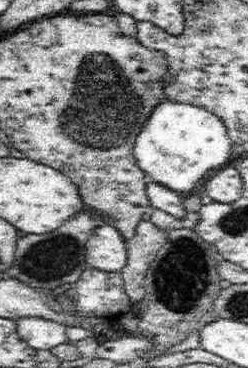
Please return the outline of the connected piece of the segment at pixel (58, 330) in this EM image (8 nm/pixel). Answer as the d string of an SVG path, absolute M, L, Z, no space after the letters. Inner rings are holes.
M21 317L17 320L17 332L33 349L51 350L67 343L66 326L41 317Z

